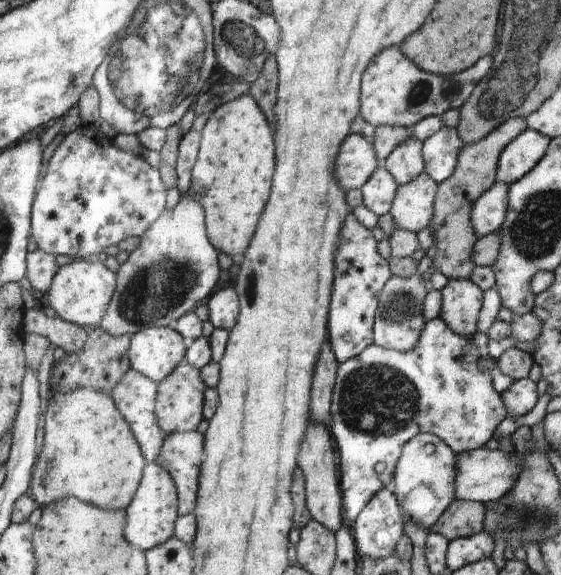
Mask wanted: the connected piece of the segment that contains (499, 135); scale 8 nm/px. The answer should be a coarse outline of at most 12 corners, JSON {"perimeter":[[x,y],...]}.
{"perimeter":[[515,117],[463,146],[440,182],[432,267],[470,279],[478,241],[474,203],[495,185],[504,147],[526,128]]}

